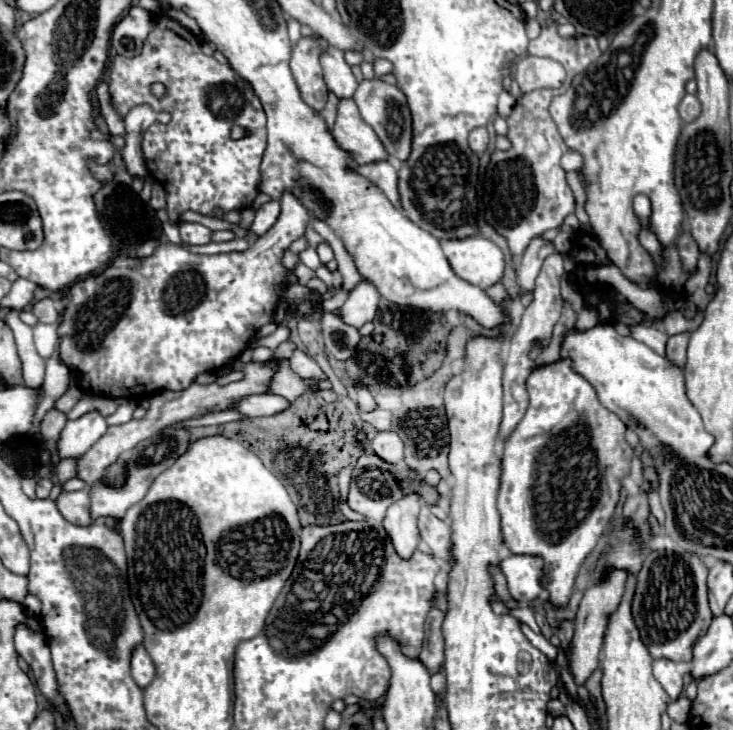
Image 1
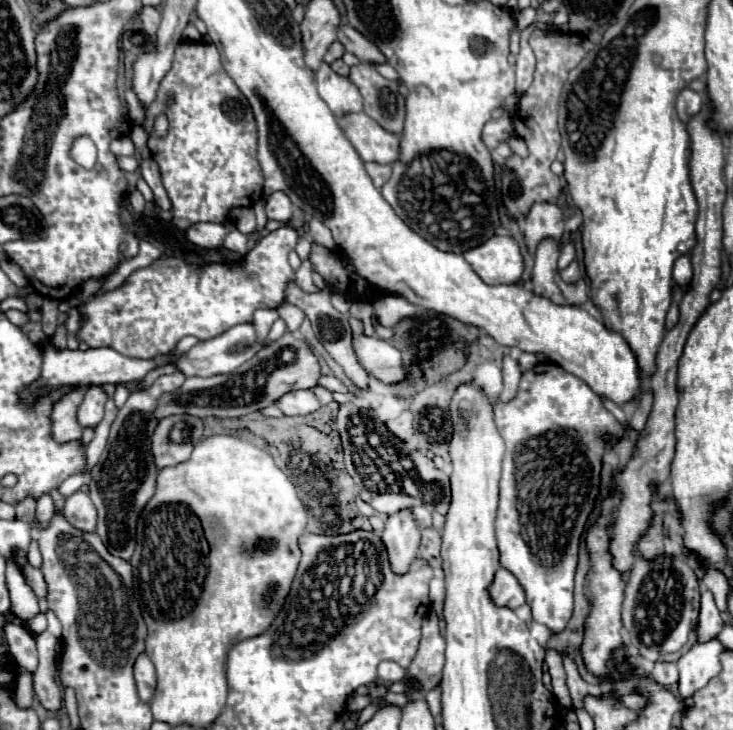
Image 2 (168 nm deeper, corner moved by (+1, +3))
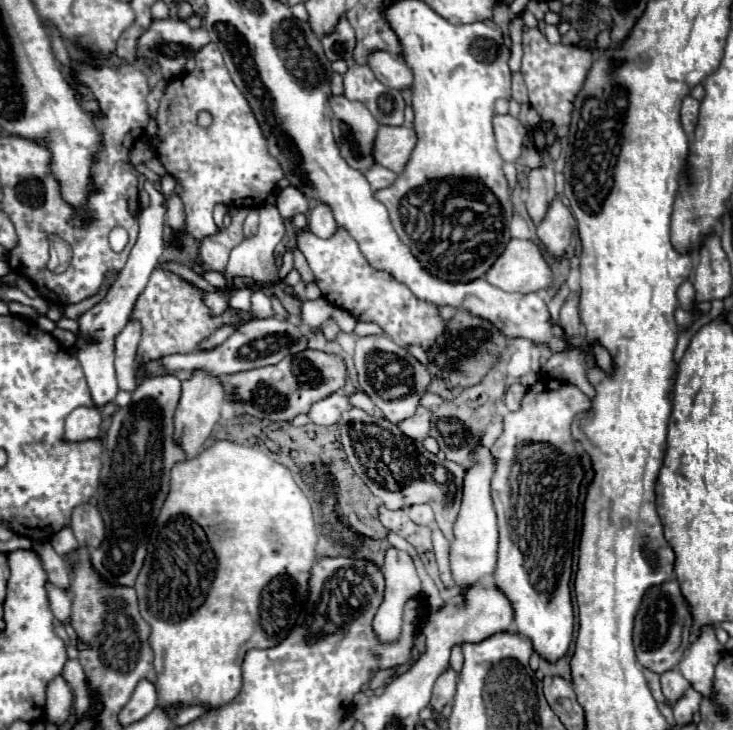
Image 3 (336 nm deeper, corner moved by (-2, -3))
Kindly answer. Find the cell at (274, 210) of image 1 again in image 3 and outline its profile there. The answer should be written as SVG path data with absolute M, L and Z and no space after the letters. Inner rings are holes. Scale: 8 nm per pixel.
M288 186L278 194L278 204L280 214L284 218L292 218L300 212L306 212L310 208L310 200L304 196L304 192L296 186Z

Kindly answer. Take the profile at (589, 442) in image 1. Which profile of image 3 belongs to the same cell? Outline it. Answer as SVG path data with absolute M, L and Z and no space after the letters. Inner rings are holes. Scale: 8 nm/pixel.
M542 378L524 396L520 410L506 414L504 434L494 442L490 454L496 462L492 476L492 502L498 514L498 564L492 574L494 584L510 600L518 632L530 638L534 650L548 662L562 658L570 646L574 612L570 598L574 524L578 512L578 492L582 482L580 456L574 452L570 424L578 412L590 408L590 398L574 384Z

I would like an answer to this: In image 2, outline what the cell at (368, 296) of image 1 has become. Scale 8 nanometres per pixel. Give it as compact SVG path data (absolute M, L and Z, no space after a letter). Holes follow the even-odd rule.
M351 318L349 322L353 326L353 348L361 358L363 368L385 384L393 384L405 378L405 366L401 366L401 352L387 340L365 338L363 322L359 318Z

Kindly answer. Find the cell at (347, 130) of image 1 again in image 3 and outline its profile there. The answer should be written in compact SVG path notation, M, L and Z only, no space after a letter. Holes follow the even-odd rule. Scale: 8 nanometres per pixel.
M380 126L374 144L376 164L400 174L416 146L416 140L412 126Z

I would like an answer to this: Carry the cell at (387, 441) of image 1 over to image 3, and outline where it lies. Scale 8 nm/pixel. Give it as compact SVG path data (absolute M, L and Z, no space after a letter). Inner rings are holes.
M420 406L412 418L404 420L404 424L398 424L398 426L410 438L424 438L430 432L430 418L432 418L432 410L426 406Z

